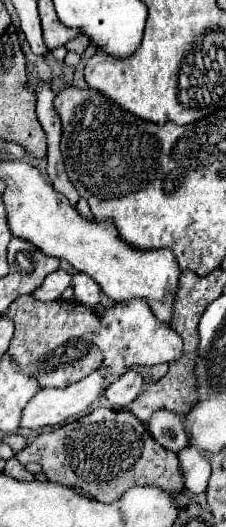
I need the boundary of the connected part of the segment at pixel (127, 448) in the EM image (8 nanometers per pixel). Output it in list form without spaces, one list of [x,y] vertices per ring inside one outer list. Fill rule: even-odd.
[[[98,408],[62,428],[42,432],[16,458],[22,464],[38,462],[50,482],[74,488],[104,504],[120,500],[132,486],[158,486],[174,498],[182,492],[178,456],[154,442],[144,424],[126,410]]]

